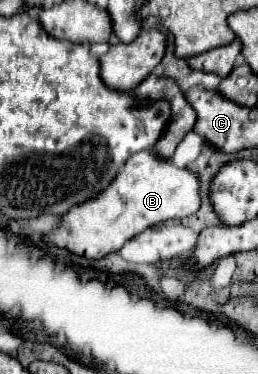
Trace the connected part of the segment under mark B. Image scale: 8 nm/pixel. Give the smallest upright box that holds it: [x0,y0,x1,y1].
[45,151,201,259]

